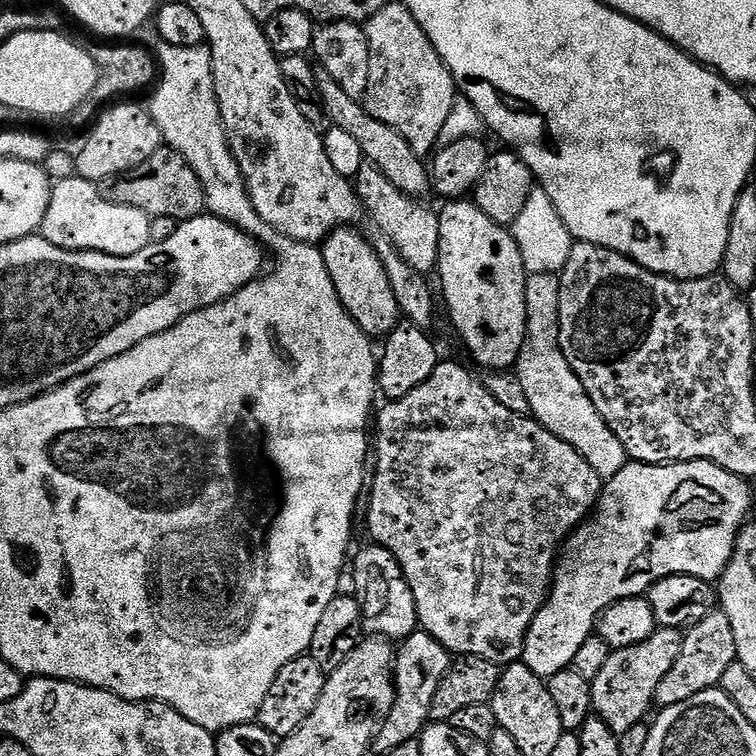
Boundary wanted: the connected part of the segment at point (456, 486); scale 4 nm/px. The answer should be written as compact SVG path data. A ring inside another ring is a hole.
M437 363L434 374L430 374L430 378L426 378L426 382L422 382L422 386L418 386L414 390L410 390L410 394L406 394L406 398L398 398L397 400L387 401L383 405L385 408L381 410L375 417L376 428L374 424L374 438L376 434L376 473L370 476L370 492L372 494L368 498L368 532L373 536L375 543L382 548L388 548L390 554L394 554L394 558L400 563L402 574L406 578L406 582L410 586L410 594L414 594L414 602L416 603L416 613L420 619L419 627L425 632L429 632L441 646L447 648L449 653L461 656L477 656L483 660L488 660L491 664L497 666L507 666L515 664L523 657L524 640L528 637L528 628L534 622L534 618L538 614L538 610L544 605L548 598L548 593L552 587L552 574L558 559L558 553L565 540L572 535L572 531L580 527L585 520L588 519L590 513L595 509L597 500L600 499L602 491L602 477L599 476L590 466L590 462L586 462L586 458L582 458L582 454L578 454L578 450L574 450L574 446L570 446L562 438L558 438L549 428L543 428L540 421L531 415L523 416L506 409L501 402L487 389L479 379L475 380L466 369L460 364L444 364Z

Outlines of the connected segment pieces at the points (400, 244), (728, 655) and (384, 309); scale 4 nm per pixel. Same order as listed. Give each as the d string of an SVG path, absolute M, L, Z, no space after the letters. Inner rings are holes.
M364 163L362 170L354 178L356 197L360 200L360 207L374 223L380 227L380 232L387 243L394 246L394 250L414 270L425 274L437 271L440 263L440 218L435 211L424 205L415 196L402 194L386 174L382 174L370 163Z
M722 611L710 613L702 622L684 632L682 654L678 654L678 662L670 666L670 674L662 678L662 686L658 686L655 703L660 708L678 706L678 702L686 702L686 698L694 698L694 694L702 694L706 690L719 685L722 674L726 674L732 663L736 662L734 646L734 630L730 626L730 618Z
M356 226L332 229L332 233L322 242L322 251L330 282L334 282L334 290L342 306L348 311L352 321L364 331L365 337L376 338L379 332L391 332L401 323L402 317L394 298L394 290L390 286L390 278L382 266L373 241L368 241L358 229Z

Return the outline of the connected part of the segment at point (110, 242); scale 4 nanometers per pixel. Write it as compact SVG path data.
M73 175L52 184L52 197L48 203L46 218L42 218L40 223L39 235L43 236L46 242L54 242L54 246L62 246L66 250L101 252L111 256L133 256L138 254L138 250L142 250L151 243L151 222L151 216L147 216L142 210L134 210L134 206L122 206L114 202L106 202L106 198L102 198L99 187L93 181Z

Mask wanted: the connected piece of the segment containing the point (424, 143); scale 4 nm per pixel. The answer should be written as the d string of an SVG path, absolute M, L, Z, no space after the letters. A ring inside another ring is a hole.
M403 2L382 6L363 29L370 46L370 82L362 101L364 108L378 122L394 126L410 142L414 154L427 157L437 147L438 134L442 134L442 126L458 97L456 77Z

